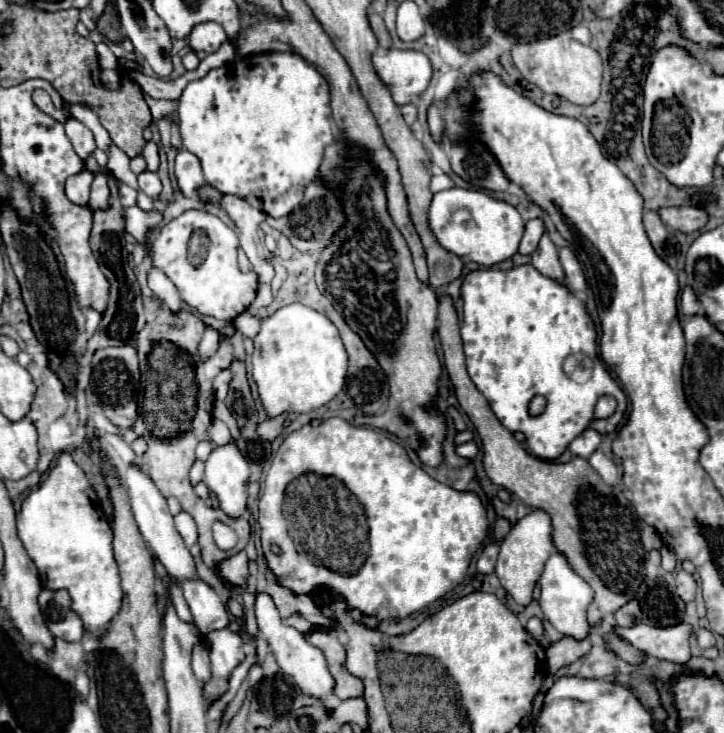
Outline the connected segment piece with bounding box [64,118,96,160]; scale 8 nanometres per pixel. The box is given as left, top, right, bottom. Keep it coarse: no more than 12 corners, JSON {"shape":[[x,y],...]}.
{"shape":[[68,118],[66,136],[76,154],[94,154],[94,134],[76,118]]}

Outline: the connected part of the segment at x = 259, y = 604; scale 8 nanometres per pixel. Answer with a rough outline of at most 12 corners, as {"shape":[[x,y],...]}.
{"shape":[[270,594],[254,614],[278,666],[314,698],[332,694],[324,654],[282,622]]}

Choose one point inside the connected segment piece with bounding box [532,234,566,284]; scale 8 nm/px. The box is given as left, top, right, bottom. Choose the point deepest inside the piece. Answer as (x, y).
(545, 259)

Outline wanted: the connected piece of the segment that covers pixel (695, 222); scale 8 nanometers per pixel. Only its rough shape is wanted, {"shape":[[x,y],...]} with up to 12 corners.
{"shape":[[694,206],[660,208],[664,224],[680,232],[696,232],[706,212]]}

